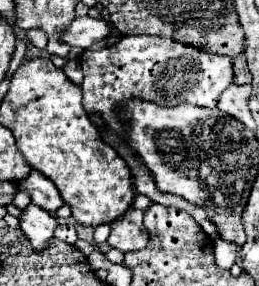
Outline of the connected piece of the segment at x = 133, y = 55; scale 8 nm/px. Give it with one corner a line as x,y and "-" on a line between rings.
139,35
121,37
117,45
97,51
85,51
80,57
83,79
83,107
89,115
97,115
105,121
105,127
97,127
99,135
117,135
123,145
129,147
125,135
127,125
117,121
117,107
125,101
141,99
157,105
175,105
173,101
187,101
197,107
215,109
221,93
233,83
233,59
229,55
211,55
205,49
177,43
175,39

